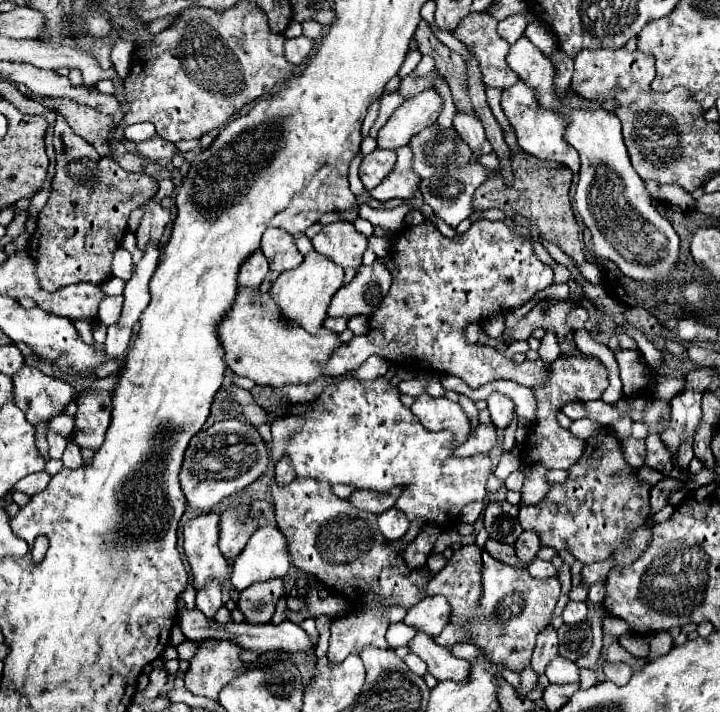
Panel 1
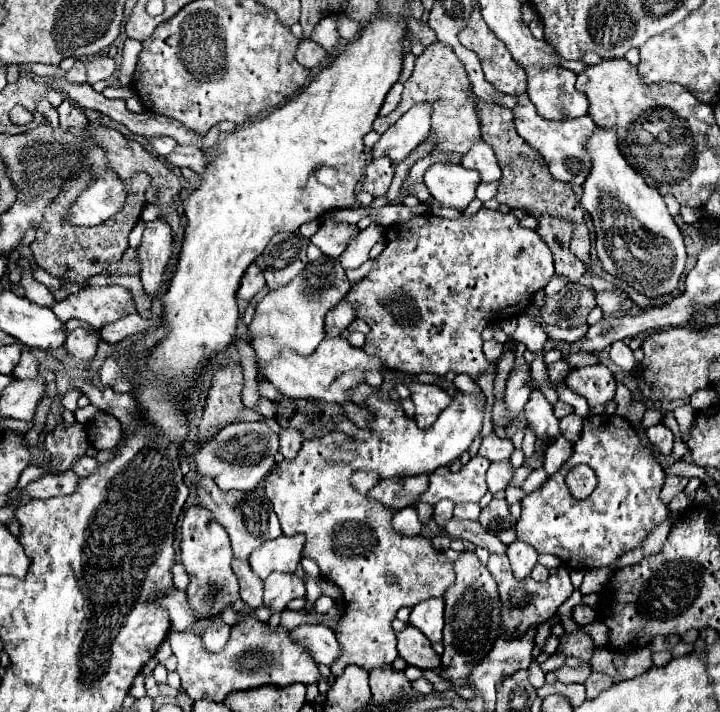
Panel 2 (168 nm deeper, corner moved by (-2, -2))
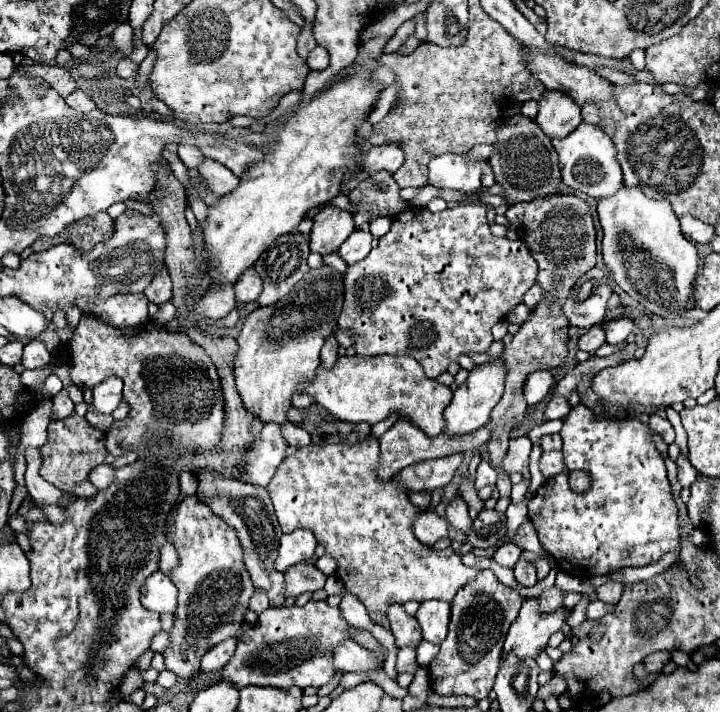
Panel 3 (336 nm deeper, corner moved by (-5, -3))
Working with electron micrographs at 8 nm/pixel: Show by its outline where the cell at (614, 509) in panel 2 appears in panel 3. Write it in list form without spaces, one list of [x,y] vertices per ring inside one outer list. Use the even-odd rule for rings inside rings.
[[[579,403],[565,417],[559,435],[563,439],[563,457],[567,469],[537,489],[529,503],[529,519],[537,529],[543,549],[555,557],[561,571],[581,579],[609,575],[623,567],[643,567],[657,563],[665,553],[679,547],[679,509],[667,479],[665,461],[657,451],[647,425],[637,419],[597,419],[585,405]],[[575,469],[585,471],[591,477],[591,485],[583,493],[575,493],[569,487],[569,471]]]

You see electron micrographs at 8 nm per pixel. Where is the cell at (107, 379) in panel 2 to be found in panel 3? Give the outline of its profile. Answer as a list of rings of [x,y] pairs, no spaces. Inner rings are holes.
[[[118,377],[107,378],[107,383],[101,383],[93,389],[93,409],[103,415],[111,415],[121,403],[123,382]]]

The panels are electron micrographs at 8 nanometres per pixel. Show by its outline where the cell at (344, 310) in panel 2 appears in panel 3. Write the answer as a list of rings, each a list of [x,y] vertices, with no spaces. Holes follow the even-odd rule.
[[[327,337],[323,349],[321,349],[321,367],[331,367],[337,361],[337,351],[339,351],[339,343],[335,341],[335,337]]]

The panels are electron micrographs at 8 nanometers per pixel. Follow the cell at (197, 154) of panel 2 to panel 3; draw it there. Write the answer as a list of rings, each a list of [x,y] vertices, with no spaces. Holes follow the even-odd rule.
[[[205,159],[199,167],[199,173],[207,179],[207,185],[209,189],[217,195],[217,197],[223,197],[225,193],[231,193],[237,185],[239,185],[239,179],[221,163],[213,161],[213,159]]]

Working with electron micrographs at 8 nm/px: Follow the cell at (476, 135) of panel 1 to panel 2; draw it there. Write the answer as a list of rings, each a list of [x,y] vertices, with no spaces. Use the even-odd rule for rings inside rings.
[[[478,140],[478,144],[468,150],[468,154],[462,158],[462,166],[478,170],[482,174],[482,182],[492,182],[500,178],[494,150],[484,140]]]

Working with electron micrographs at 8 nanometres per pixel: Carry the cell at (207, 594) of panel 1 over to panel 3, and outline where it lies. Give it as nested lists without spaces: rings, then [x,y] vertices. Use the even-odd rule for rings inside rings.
[[[227,639],[227,641],[215,645],[213,649],[209,649],[203,657],[201,671],[203,673],[217,673],[219,669],[223,669],[223,665],[227,665],[229,659],[233,657],[235,647],[237,647],[237,639]]]

